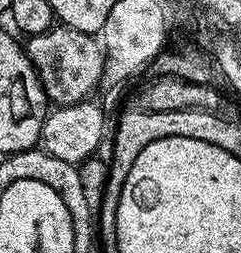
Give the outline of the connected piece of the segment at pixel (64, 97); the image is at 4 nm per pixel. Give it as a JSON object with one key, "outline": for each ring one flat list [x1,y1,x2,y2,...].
{"outline":[[57,23,52,29,28,38,27,52,31,63,41,74,41,86,45,88,45,96,54,106,86,100,91,94,89,92,101,84,105,55,102,42,92,33,75,31]]}

